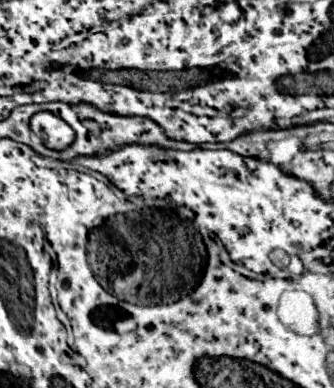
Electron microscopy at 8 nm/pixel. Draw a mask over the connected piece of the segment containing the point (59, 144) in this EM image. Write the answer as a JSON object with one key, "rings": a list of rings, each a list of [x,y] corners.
{"rings":[[[38,112],[32,116],[32,132],[42,138],[50,150],[66,150],[74,142],[74,130],[52,112]]]}

